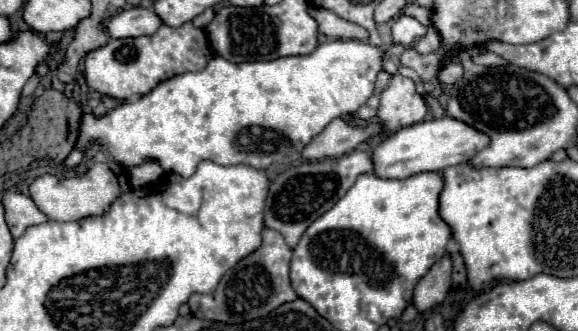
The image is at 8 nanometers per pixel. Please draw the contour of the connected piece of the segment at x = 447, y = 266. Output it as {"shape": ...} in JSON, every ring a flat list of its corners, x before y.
{"shape":[[442,256,424,278,414,288,412,304,418,312,432,310,434,306,442,304,444,298,450,294,450,274,452,274,452,262,450,256]]}

